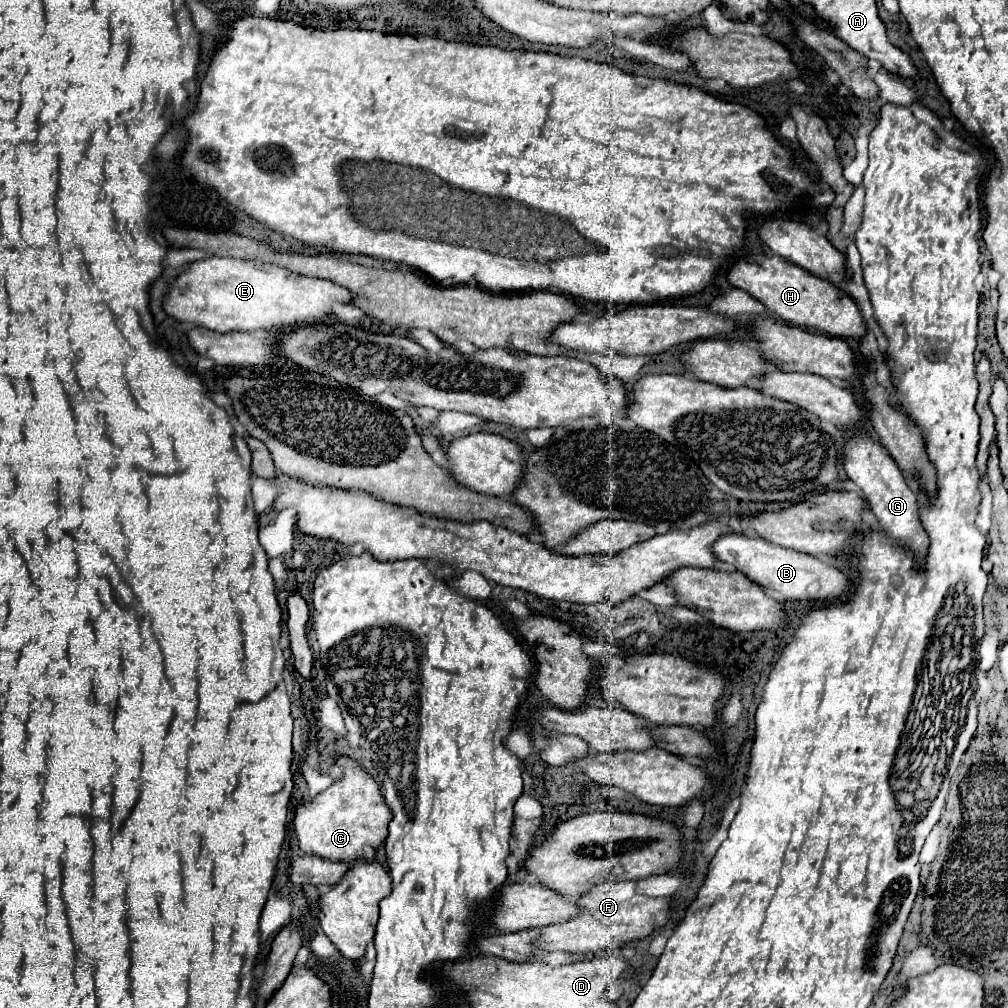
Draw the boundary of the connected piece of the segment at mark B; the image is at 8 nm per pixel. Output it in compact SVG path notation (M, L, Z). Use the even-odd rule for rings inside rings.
M730 532L722 536L714 544L712 550L722 562L734 566L738 572L746 574L752 582L778 594L784 600L826 602L826 600L836 600L850 590L850 580L838 568L828 566L814 556L788 550L788 548L780 548L776 544L768 544L766 540L760 540L760 538L748 538L744 534Z

